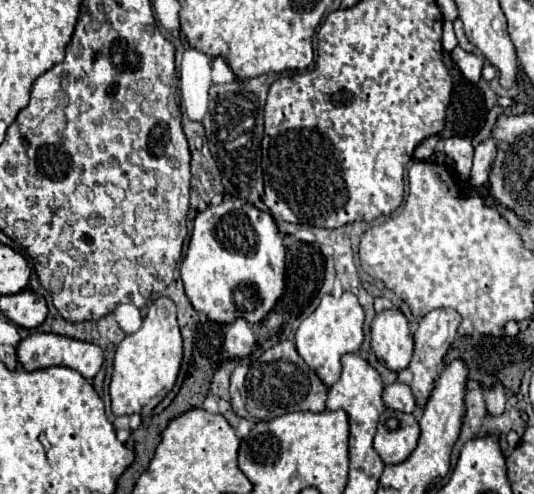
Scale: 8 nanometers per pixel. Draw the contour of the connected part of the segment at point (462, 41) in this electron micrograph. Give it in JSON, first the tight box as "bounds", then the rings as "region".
{"bounds":[453,19,475,52],"region":[[[455,19],[455,21],[453,21],[453,27],[455,27],[455,35],[457,35],[459,46],[467,52],[473,52],[475,46],[470,41],[467,41],[465,31],[463,31],[463,23],[461,23],[461,19]]]}

